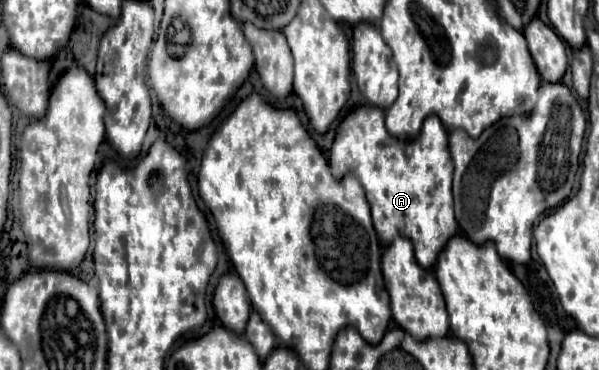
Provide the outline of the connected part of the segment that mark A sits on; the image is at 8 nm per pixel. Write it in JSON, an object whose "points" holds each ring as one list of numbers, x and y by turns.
{"points":[[359,106,337,126,329,152,329,164,337,178,353,172,365,188,371,206,373,226,379,238,389,244,395,234,405,234,413,242,415,258,423,268,431,268,445,242,457,232,453,212,453,158,449,154,447,130,439,116,427,116,415,140,401,142,385,128,383,110]]}

